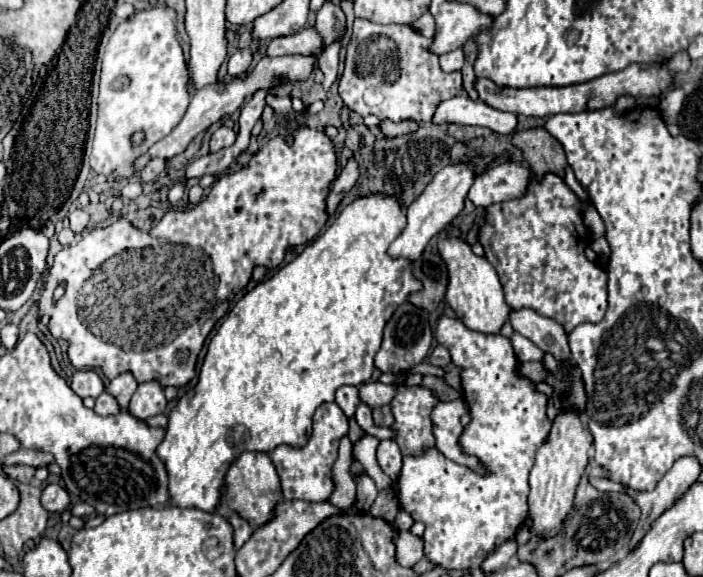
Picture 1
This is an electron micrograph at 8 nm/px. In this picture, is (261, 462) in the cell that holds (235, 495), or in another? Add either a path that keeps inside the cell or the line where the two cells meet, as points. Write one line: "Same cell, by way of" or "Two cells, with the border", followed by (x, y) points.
Same cell, by way of (235, 491), (261, 483)

